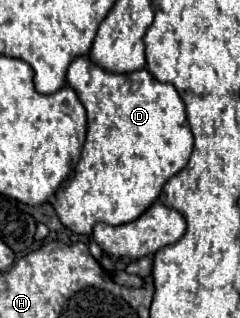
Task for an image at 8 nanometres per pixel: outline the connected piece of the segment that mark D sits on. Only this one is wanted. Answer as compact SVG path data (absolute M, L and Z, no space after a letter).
M80 56L70 64L66 80L88 112L88 134L80 162L56 190L54 210L60 222L74 234L92 236L92 228L98 222L118 226L140 218L154 204L164 182L188 164L194 138L186 122L184 102L176 88L172 84L158 82L146 68L130 74L110 74L96 66L90 58Z

